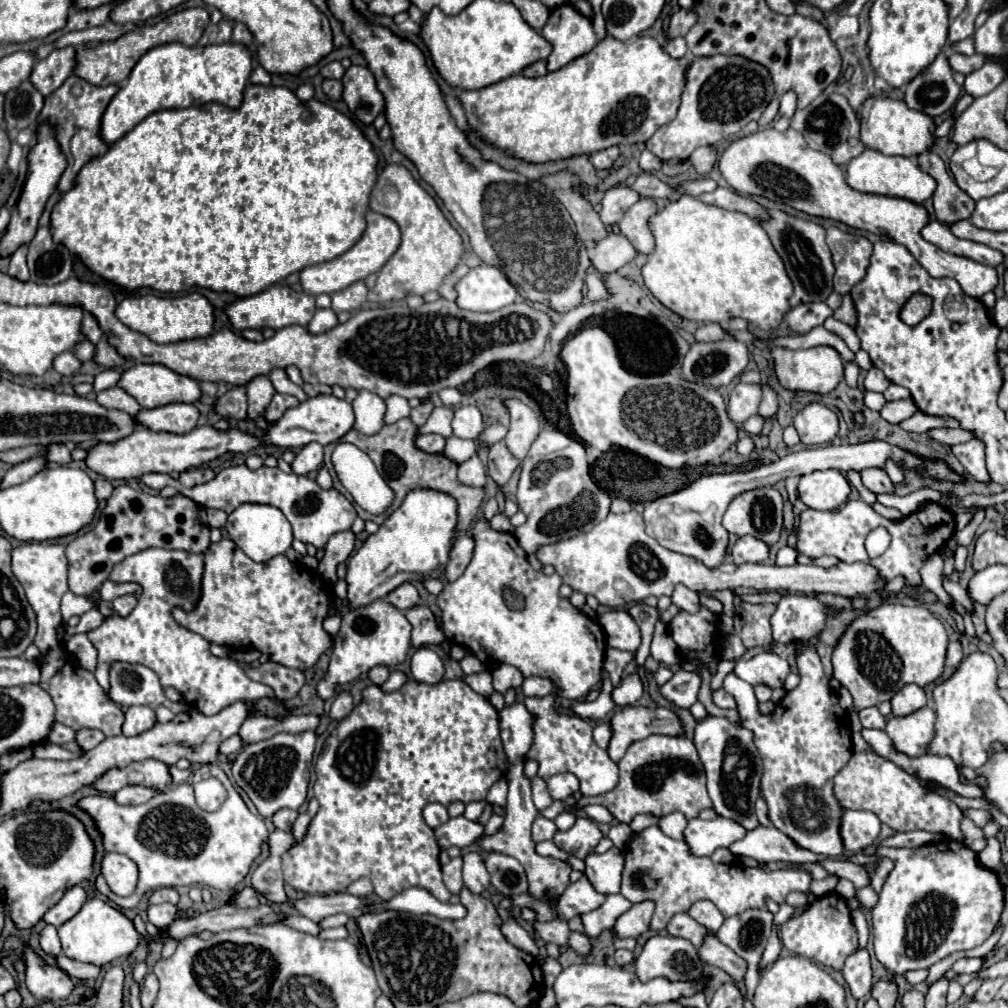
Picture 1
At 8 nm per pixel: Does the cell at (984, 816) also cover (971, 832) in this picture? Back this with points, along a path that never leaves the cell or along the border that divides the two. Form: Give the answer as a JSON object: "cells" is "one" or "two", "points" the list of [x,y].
{"cells":"two","points":[[963,816],[968,816],[974,822],[974,825],[976,825],[976,827],[983,829]]}

